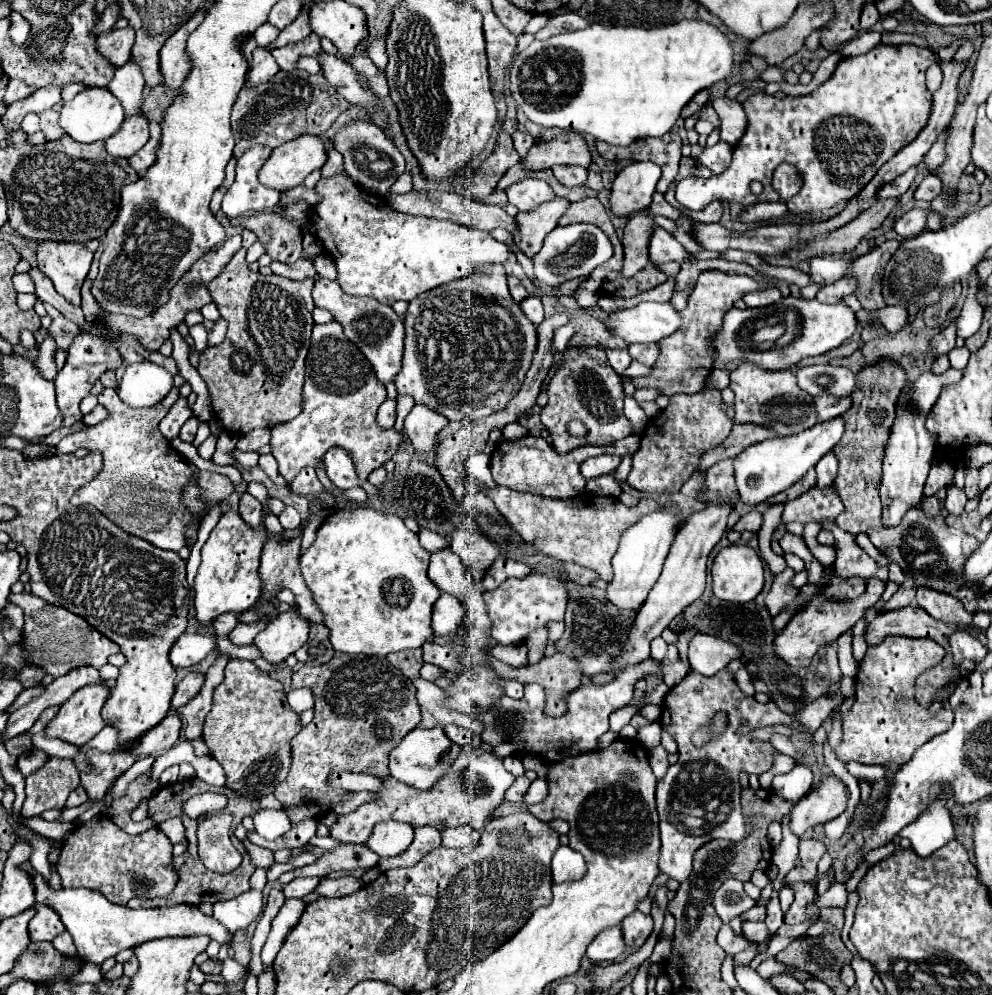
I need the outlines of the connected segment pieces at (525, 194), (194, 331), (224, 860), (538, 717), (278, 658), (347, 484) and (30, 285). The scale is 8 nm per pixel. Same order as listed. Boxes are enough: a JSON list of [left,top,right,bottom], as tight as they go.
[[506,180,556,212],[189,324,208,351],[198,814,240,874],[478,658,662,764],[254,608,310,664],[324,448,378,496],[14,274,34,294]]

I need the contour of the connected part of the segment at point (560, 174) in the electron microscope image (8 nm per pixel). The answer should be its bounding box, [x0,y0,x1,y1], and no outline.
[552,166,588,188]

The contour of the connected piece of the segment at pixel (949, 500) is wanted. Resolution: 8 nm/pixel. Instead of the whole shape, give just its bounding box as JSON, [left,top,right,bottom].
[946,486,968,516]

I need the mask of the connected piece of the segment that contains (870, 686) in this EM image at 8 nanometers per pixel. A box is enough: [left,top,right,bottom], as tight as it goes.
[834,636,954,766]

